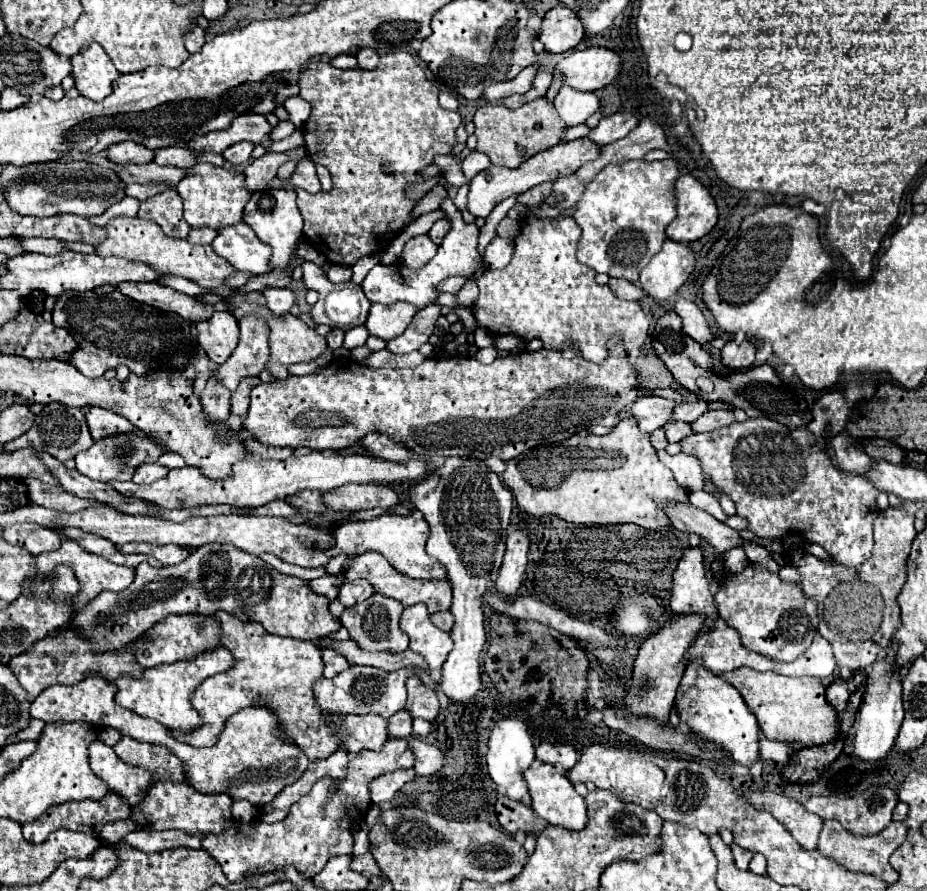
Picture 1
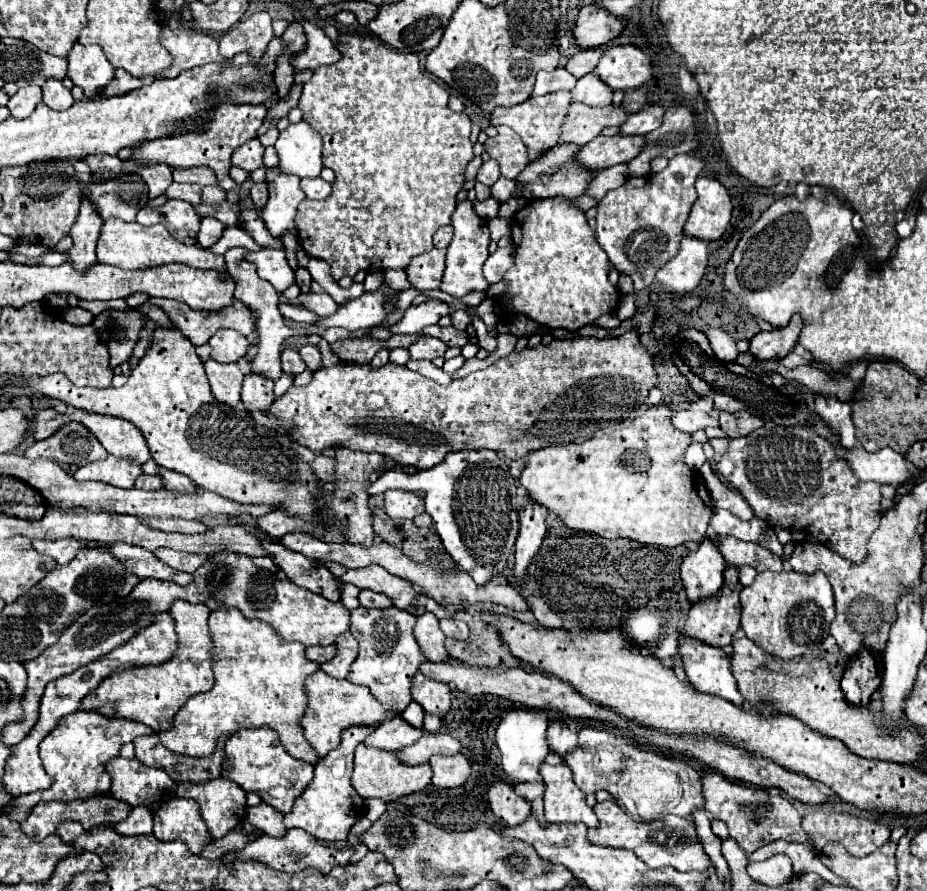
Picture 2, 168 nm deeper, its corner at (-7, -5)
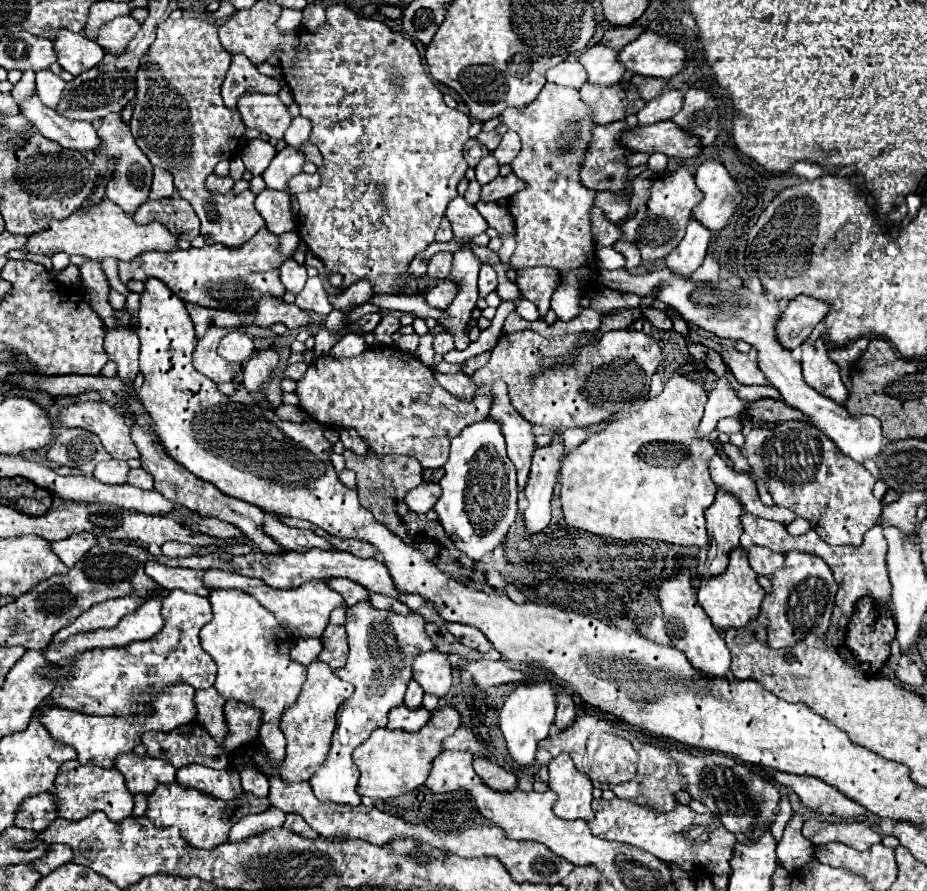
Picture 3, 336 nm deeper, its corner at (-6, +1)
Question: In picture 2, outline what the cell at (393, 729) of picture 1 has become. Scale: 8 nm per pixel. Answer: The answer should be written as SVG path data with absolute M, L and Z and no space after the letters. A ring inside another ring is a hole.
M411 702L411 704L407 706L407 710L405 710L401 716L403 716L411 726L421 728L421 726L423 726L423 716L425 716L425 712L423 712L423 708L421 708L419 704Z

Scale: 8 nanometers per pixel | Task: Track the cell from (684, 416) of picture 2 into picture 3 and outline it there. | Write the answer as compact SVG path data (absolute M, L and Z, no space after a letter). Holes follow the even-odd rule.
M722 418L722 420L718 420L716 428L718 428L718 432L732 434L732 432L740 432L742 430L742 424L740 424L738 418Z

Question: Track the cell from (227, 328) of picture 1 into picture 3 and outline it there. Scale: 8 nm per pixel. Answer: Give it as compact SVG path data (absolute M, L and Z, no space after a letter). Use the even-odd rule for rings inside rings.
M228 332L218 346L218 354L228 362L244 362L254 354L252 338L244 332Z

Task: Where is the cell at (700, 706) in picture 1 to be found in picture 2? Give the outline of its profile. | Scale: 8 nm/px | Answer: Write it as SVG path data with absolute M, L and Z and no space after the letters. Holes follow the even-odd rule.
M683 636L683 638L679 638L679 656L683 658L683 668L685 668L685 674L687 674L689 682L699 692L727 698L735 706L745 706L745 700L739 694L737 684L735 684L735 678L733 678L733 672L731 672L731 660L729 660L729 656L727 656L727 652L723 648L707 646L707 644L699 642L699 640L693 640L689 636Z

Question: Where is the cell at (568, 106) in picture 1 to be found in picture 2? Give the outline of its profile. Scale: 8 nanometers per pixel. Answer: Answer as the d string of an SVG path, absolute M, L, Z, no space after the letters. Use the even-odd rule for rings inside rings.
M589 72L583 78L579 78L571 94L573 100L589 106L609 106L613 100L613 90L595 72Z

